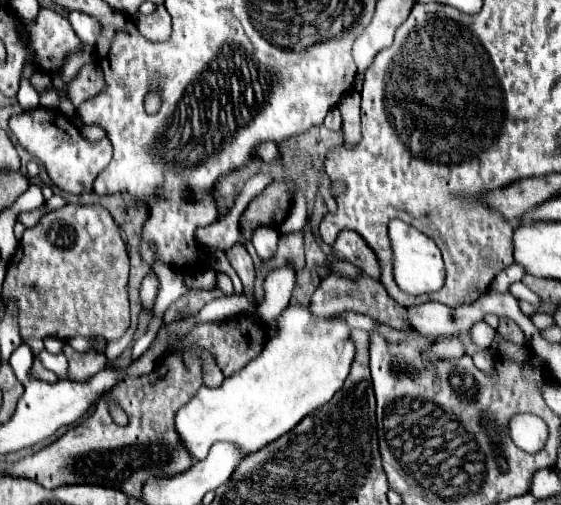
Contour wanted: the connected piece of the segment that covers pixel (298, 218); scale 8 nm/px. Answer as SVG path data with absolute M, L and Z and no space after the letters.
M300 191L296 195L296 199L294 199L290 215L286 217L286 221L278 229L280 229L282 235L294 233L294 231L302 231L304 225L306 225L306 219L308 219L308 213L306 213L306 195L304 195L304 191Z

